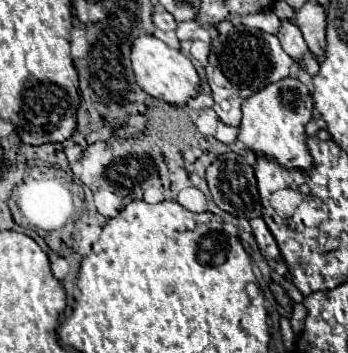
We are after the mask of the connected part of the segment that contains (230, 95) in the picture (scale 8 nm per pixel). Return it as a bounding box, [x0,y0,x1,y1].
[206,26,294,126]

